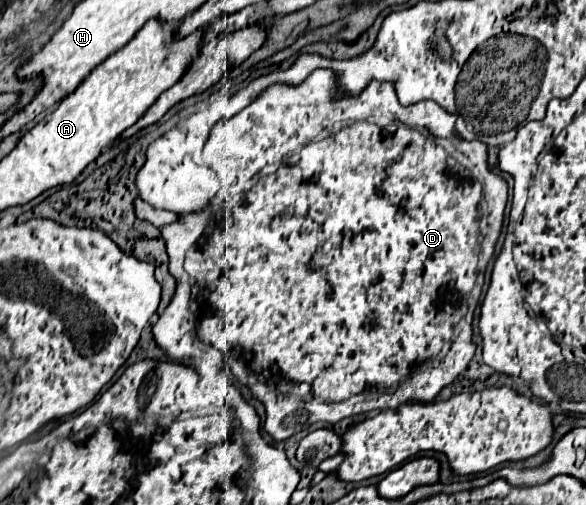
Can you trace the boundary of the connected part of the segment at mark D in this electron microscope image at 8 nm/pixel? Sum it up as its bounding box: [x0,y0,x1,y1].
[152,68,508,442]

